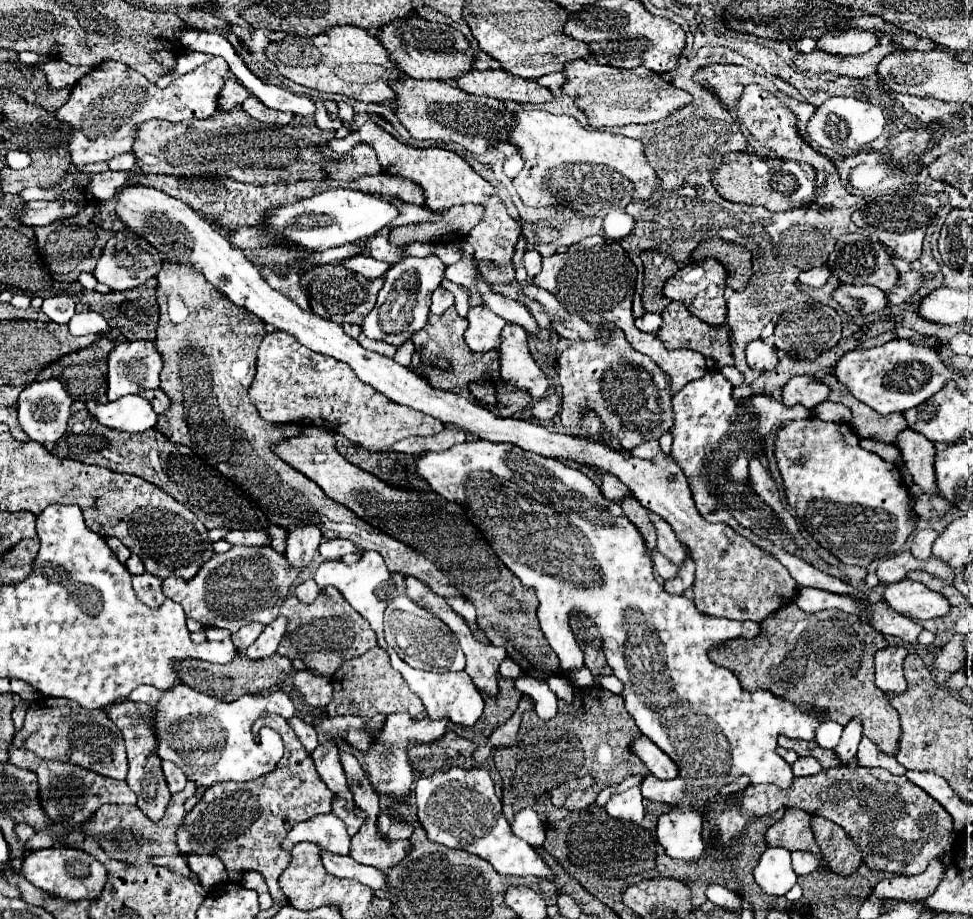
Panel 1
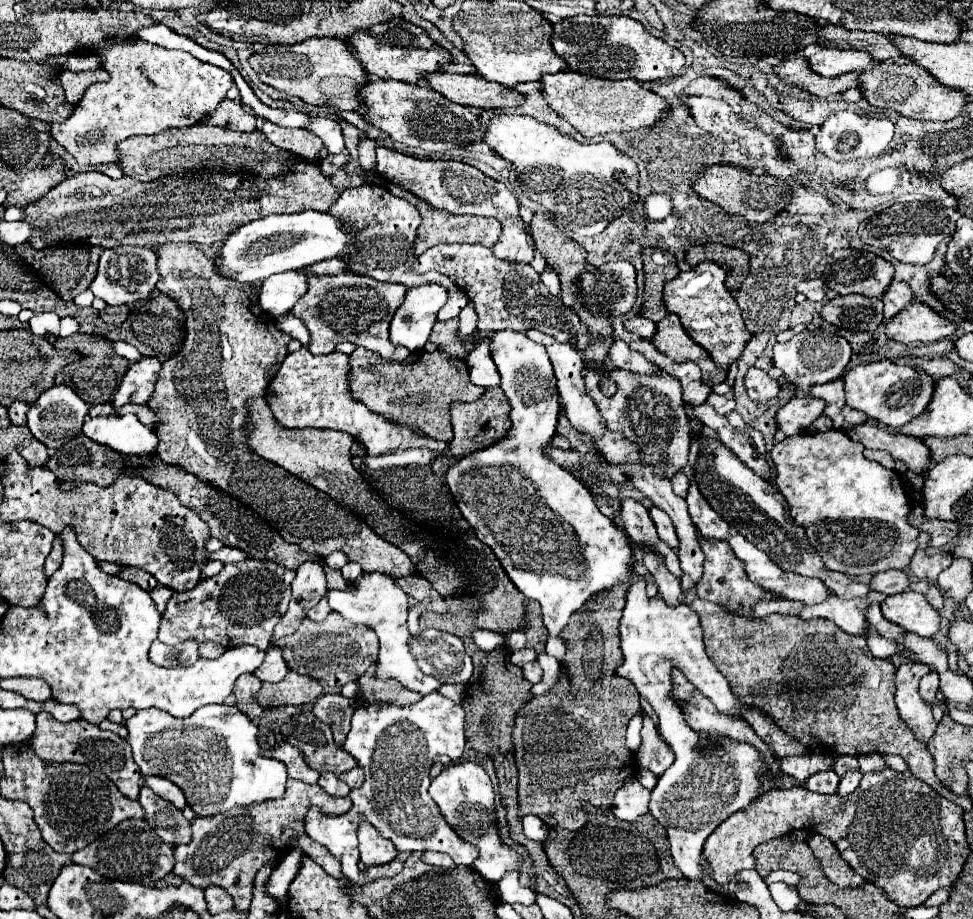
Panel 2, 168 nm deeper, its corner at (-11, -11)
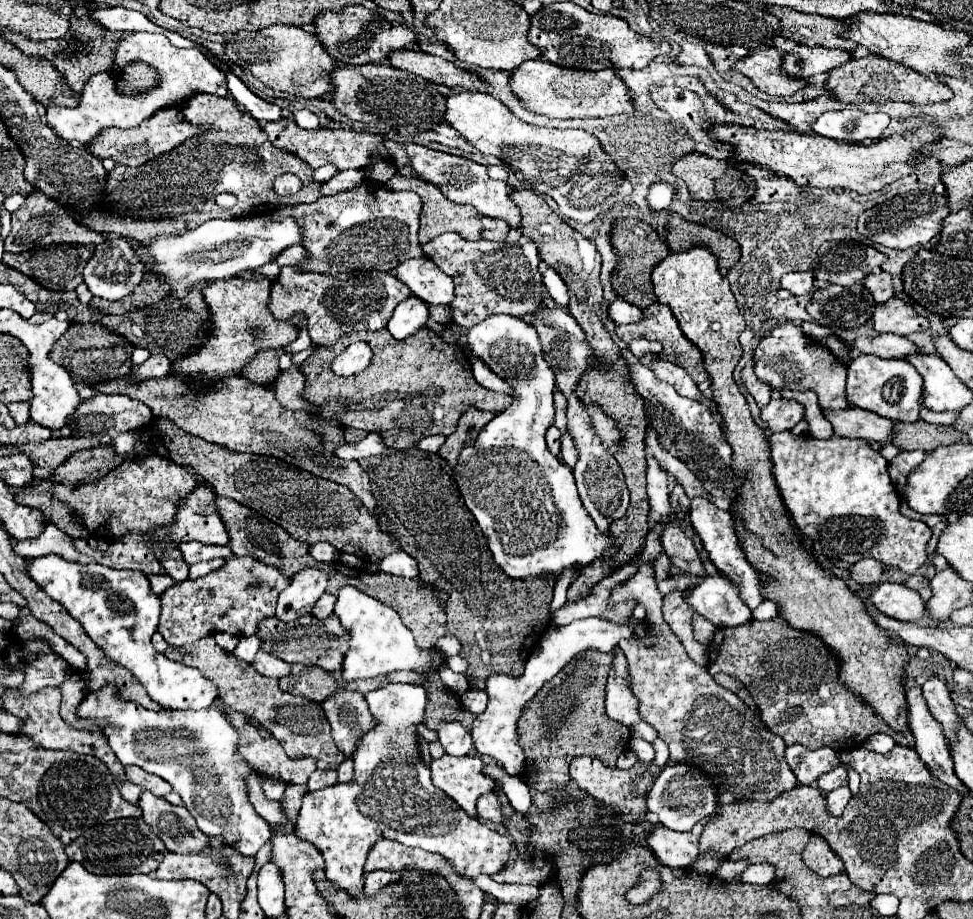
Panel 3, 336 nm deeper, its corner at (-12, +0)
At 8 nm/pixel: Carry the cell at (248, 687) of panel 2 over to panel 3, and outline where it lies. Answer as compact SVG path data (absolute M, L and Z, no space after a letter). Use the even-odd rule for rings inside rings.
M205 637L201 641L195 641L193 645L185 647L171 647L165 653L173 661L181 661L185 665L197 667L201 673L205 673L207 679L211 679L219 689L219 699L223 705L233 707L239 713L245 713L247 717L253 717L257 723L261 723L265 729L271 731L271 735L285 747L289 757L313 757L317 761L319 769L337 769L345 755L337 749L331 735L331 725L325 719L325 713L319 703L313 703L305 697L297 697L291 693L283 693L279 689L279 683L269 677L261 677L253 665L245 661L237 661L233 655L225 653L213 637Z

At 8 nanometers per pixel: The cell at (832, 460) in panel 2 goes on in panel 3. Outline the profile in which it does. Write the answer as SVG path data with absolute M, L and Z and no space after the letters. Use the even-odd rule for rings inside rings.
M781 431L781 433L773 433L769 437L769 447L771 447L771 461L773 461L773 475L777 479L777 485L779 485L779 493L783 497L783 503L785 507L789 509L795 525L799 527L799 531L803 535L807 535L809 539L813 539L813 551L817 555L823 555L831 561L847 561L847 563L857 563L865 557L873 557L877 561L883 561L885 565L889 567L899 567L901 571L913 575L917 573L917 569L927 561L927 543L931 539L931 527L927 527L923 521L913 521L913 519L907 519L899 513L899 493L895 489L895 485L891 483L889 479L889 471L887 471L887 461L871 449L871 443L869 441L857 441L857 439L847 439L847 437L829 437L829 439L817 439L813 435L793 435L791 431Z

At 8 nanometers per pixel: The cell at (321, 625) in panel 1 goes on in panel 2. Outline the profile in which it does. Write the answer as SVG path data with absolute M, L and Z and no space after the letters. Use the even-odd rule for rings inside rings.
M330 612L320 624L304 618L302 626L292 636L272 640L272 644L282 648L282 656L290 670L322 680L328 686L344 686L346 682L358 680L376 662L378 652L378 640L370 628L356 626L336 612Z

